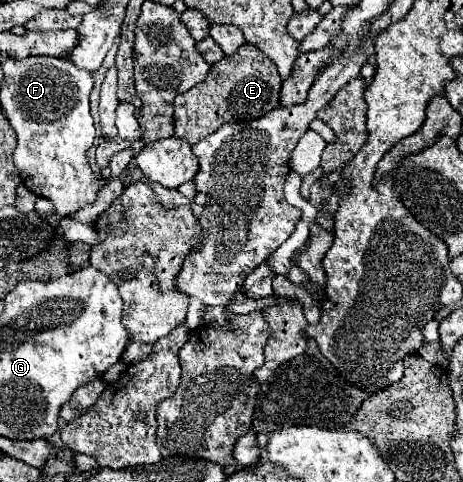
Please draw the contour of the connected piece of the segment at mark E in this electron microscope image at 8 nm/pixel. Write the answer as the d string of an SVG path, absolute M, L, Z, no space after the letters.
M241 45L237 53L217 61L217 65L211 67L213 69L207 73L201 85L177 95L173 101L175 137L185 139L189 145L195 145L201 141L201 137L211 135L229 121L243 121L245 115L247 119L257 119L279 105L281 77L275 63L267 59L257 47Z

